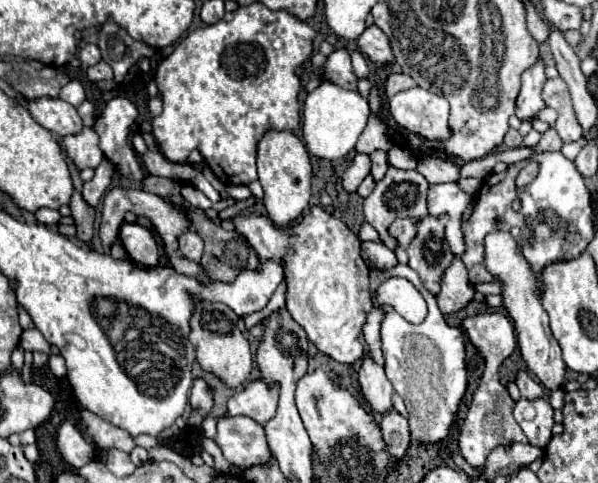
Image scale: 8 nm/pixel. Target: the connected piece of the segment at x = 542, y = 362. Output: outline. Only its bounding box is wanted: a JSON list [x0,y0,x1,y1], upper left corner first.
[484,231,566,389]

